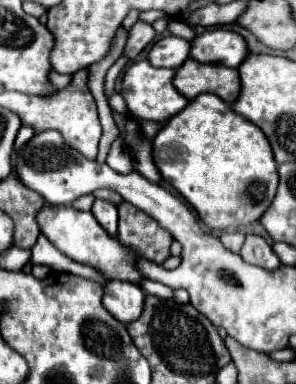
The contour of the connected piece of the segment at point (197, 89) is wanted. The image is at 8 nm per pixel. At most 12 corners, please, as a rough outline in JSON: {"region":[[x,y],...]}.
{"region":[[193,58],[177,68],[173,86],[187,100],[203,92],[233,104],[239,72]]}

